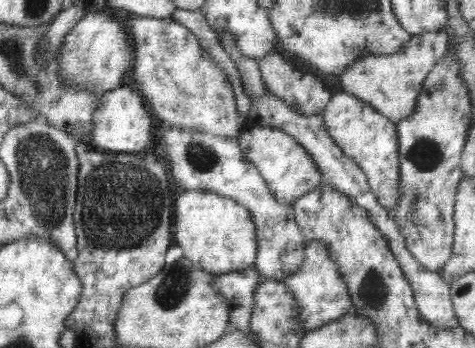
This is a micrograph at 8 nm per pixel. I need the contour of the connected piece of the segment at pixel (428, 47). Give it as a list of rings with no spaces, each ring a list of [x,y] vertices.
[[[446,31],[425,32],[421,35],[413,35],[402,52],[391,55],[360,56],[350,66],[346,66],[346,70],[340,74],[342,91],[366,101],[376,111],[390,117],[390,120],[398,122],[406,116],[412,116],[418,94],[422,90],[422,82],[447,53],[448,44],[449,38]]]

